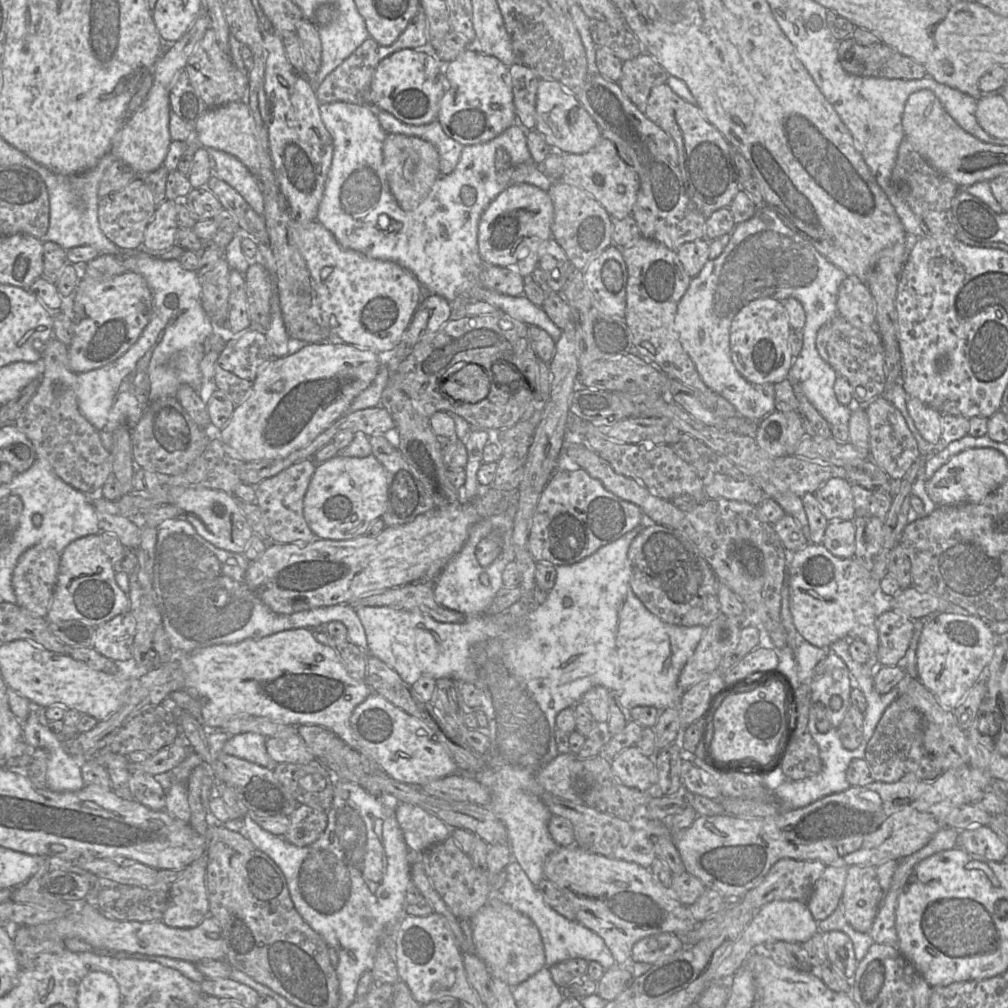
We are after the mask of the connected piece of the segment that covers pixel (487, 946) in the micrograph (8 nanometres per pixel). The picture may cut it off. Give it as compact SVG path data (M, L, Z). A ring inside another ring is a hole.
M500 897L491 898L468 920L473 953L485 963L491 976L513 988L545 967L544 946L537 926Z

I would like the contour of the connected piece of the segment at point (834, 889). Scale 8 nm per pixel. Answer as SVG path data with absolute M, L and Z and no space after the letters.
M827 866L816 882L806 902L814 920L820 922L829 917L840 905L848 867Z

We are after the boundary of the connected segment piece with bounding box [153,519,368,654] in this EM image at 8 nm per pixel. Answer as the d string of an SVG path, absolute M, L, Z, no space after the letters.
M169 519L158 527L153 565L155 602L161 613L169 643L178 654L190 654L197 649L218 644L235 644L245 639L260 639L284 630L314 629L331 621L342 622L348 631L348 641L368 651L365 629L349 604L317 607L292 614L278 614L264 604L247 586L245 573L250 564L243 554L215 547L202 538L195 528L183 519Z

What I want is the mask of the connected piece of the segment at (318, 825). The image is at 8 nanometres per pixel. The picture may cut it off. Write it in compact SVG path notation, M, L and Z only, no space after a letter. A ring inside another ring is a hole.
M297 804L289 817L289 826L283 837L295 846L306 847L314 843L326 827L326 813L307 805Z

